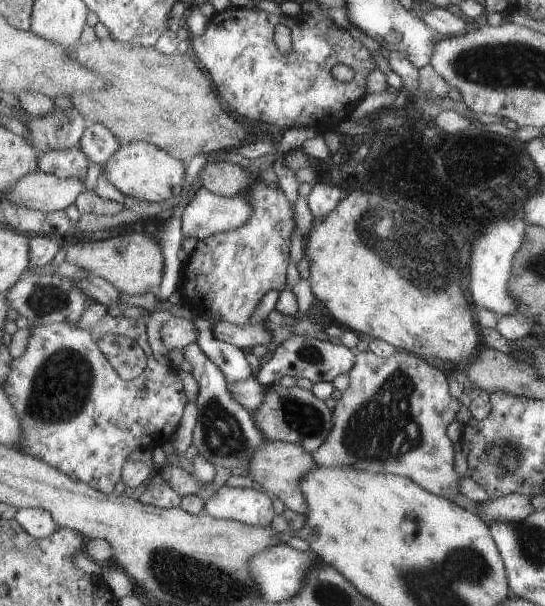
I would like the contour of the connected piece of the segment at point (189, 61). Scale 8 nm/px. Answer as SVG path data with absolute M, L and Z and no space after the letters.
M111 38L97 39L93 44L77 42L68 48L68 54L83 66L94 71L97 70L96 73L110 83L110 87L98 91L75 93L71 98L73 108L77 109L89 124L102 122L118 137L121 144L145 141L172 153L176 159L187 162L195 154L206 157L213 156L231 148L237 149L241 142L249 142L254 138L239 124L235 112L227 112L217 102L217 92L213 90L213 82L207 78L209 75L200 67L200 63L195 62L187 52L184 54L174 52L171 55L165 55L154 47L122 43Z

